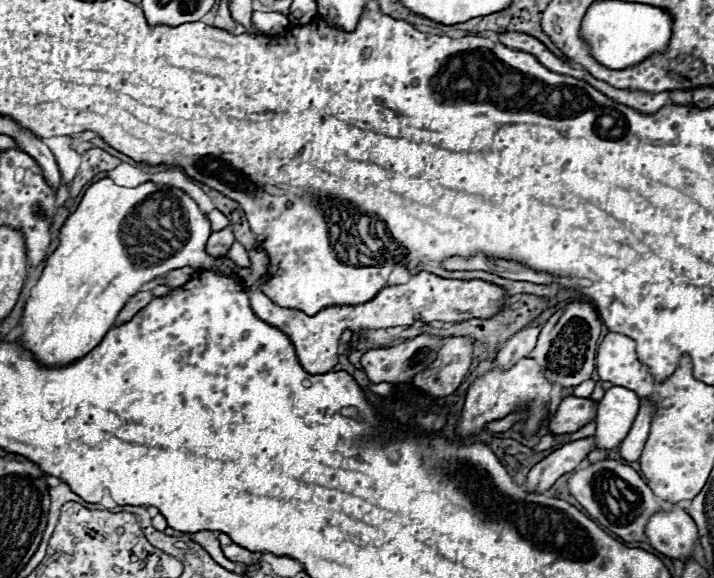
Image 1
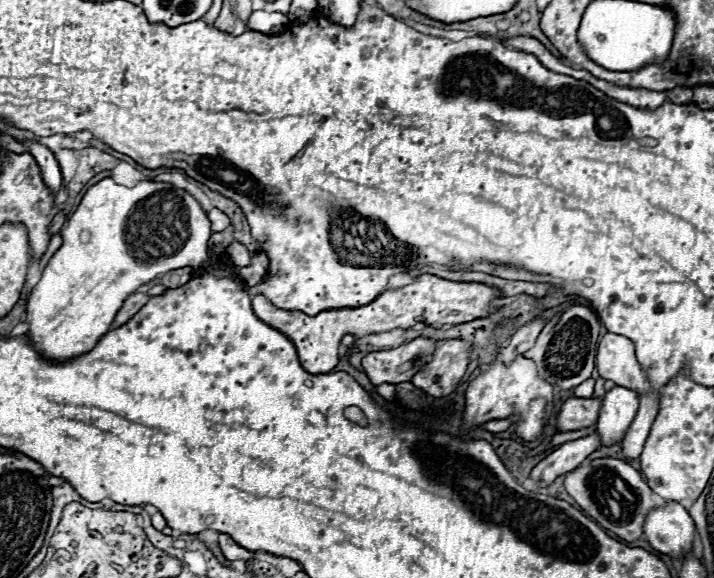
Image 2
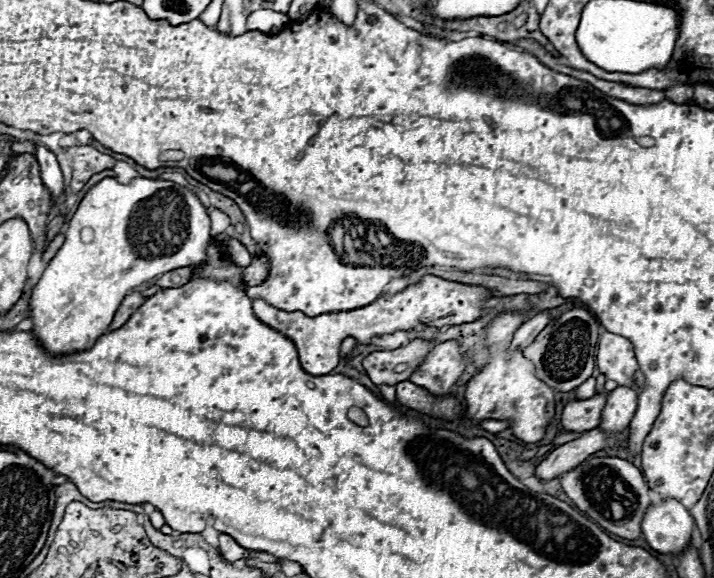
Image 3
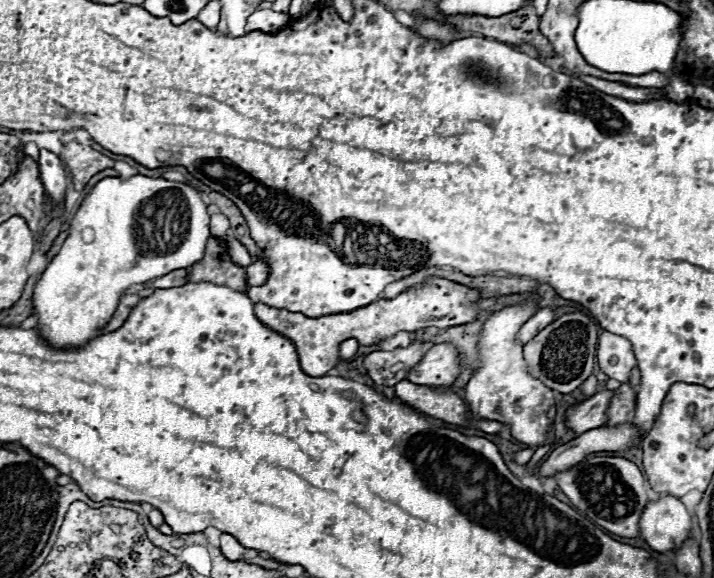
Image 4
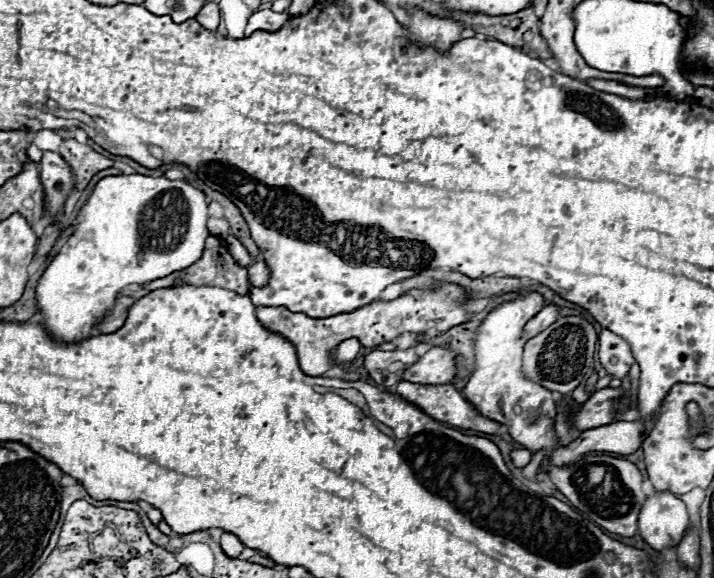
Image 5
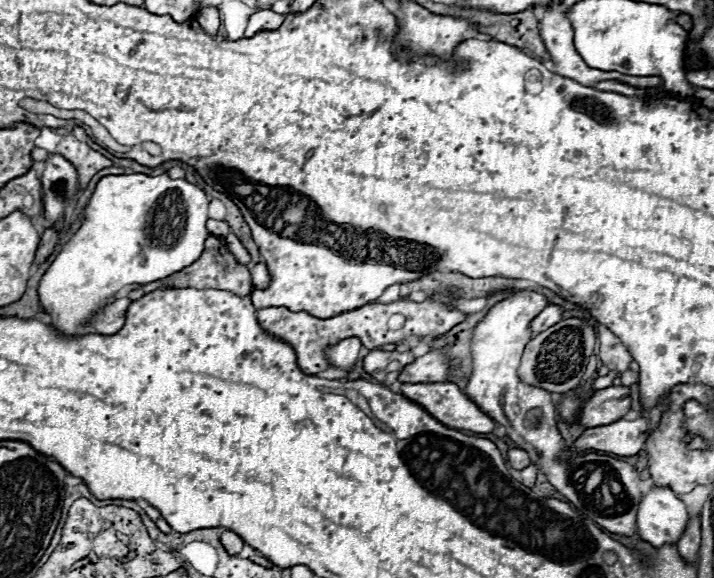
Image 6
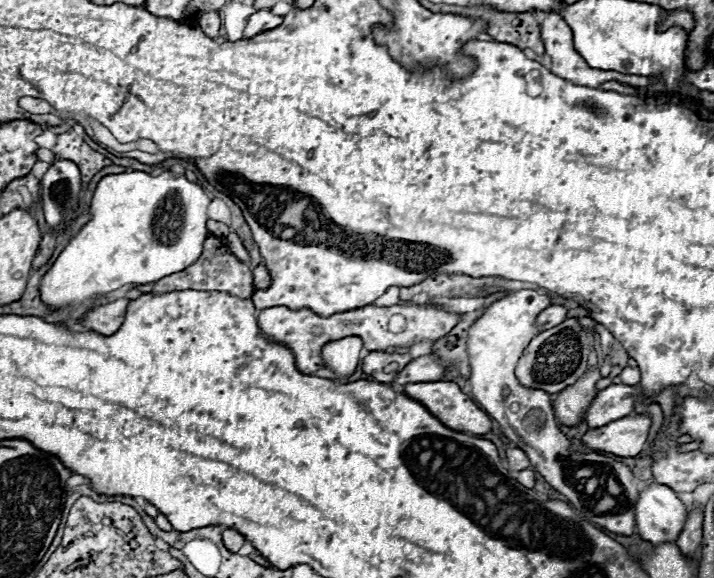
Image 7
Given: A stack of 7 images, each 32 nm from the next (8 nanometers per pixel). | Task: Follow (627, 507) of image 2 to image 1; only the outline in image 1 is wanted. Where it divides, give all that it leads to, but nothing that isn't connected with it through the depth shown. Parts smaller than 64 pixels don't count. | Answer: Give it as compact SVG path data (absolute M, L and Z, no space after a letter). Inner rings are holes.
M598 460L598 464L594 462L572 472L568 478L568 490L600 526L606 526L626 542L646 540L646 522L652 512L660 510L660 504L654 500L654 494L644 478L622 460Z

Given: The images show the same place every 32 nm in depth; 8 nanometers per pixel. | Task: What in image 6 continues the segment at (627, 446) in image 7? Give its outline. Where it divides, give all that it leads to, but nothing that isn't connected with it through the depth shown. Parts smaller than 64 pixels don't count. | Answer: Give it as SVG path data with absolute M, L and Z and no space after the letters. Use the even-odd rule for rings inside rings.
M640 416L636 420L620 418L612 424L588 428L576 442L574 454L584 450L602 450L618 456L636 456L648 438L648 418Z

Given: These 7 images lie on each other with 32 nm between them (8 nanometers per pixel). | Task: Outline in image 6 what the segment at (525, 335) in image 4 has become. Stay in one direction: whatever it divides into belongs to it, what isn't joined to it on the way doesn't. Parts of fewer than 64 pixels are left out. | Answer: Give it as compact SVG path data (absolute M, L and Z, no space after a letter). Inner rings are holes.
M550 304L548 308L544 308L530 324L532 328L532 334L540 334L542 330L550 328L552 324L558 324L562 320L562 314L564 314L564 308L562 306L556 306L556 304Z

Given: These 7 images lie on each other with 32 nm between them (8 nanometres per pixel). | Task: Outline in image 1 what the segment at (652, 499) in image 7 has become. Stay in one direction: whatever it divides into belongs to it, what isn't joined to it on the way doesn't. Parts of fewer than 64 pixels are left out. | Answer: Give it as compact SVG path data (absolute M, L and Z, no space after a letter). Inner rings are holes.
M672 504L668 510L660 510L650 516L646 524L646 536L652 548L674 560L688 560L698 538L694 520L686 510Z

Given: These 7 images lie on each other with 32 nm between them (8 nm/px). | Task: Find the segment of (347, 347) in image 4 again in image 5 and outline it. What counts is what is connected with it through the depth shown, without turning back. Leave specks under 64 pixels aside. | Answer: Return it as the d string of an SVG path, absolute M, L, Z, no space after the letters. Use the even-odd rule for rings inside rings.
M348 338L348 340L342 340L336 350L332 352L332 358L334 358L334 364L336 366L346 366L346 364L352 364L358 356L358 350L360 350L360 342L356 338Z

